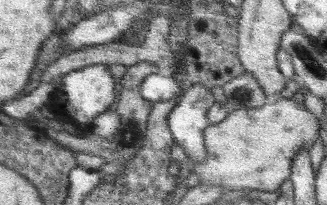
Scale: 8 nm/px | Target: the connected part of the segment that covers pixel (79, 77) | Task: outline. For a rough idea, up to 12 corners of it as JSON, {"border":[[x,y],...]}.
{"border":[[105,64],[61,77],[46,109],[92,137],[115,102]]}

